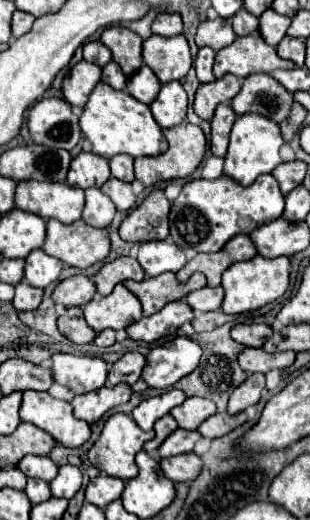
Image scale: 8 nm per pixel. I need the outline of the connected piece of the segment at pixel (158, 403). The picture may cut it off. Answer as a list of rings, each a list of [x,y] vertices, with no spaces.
[[[180,389],[166,391],[166,393],[158,395],[158,397],[150,397],[150,399],[142,401],[142,403],[132,411],[132,417],[134,417],[134,421],[136,421],[144,431],[152,431],[152,425],[154,425],[160,417],[168,415],[174,407],[178,407],[180,403],[184,403],[184,399],[186,399],[186,395],[184,395],[184,391],[180,391]]]

